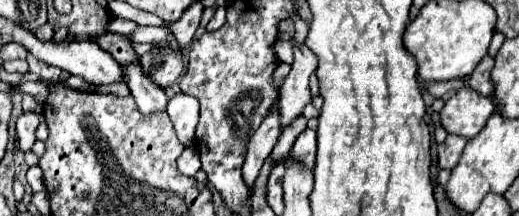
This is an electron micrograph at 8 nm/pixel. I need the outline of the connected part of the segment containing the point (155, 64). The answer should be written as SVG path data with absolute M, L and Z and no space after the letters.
M154 45L148 53L140 57L140 63L146 75L160 87L168 87L178 81L184 69L182 53L170 45Z

